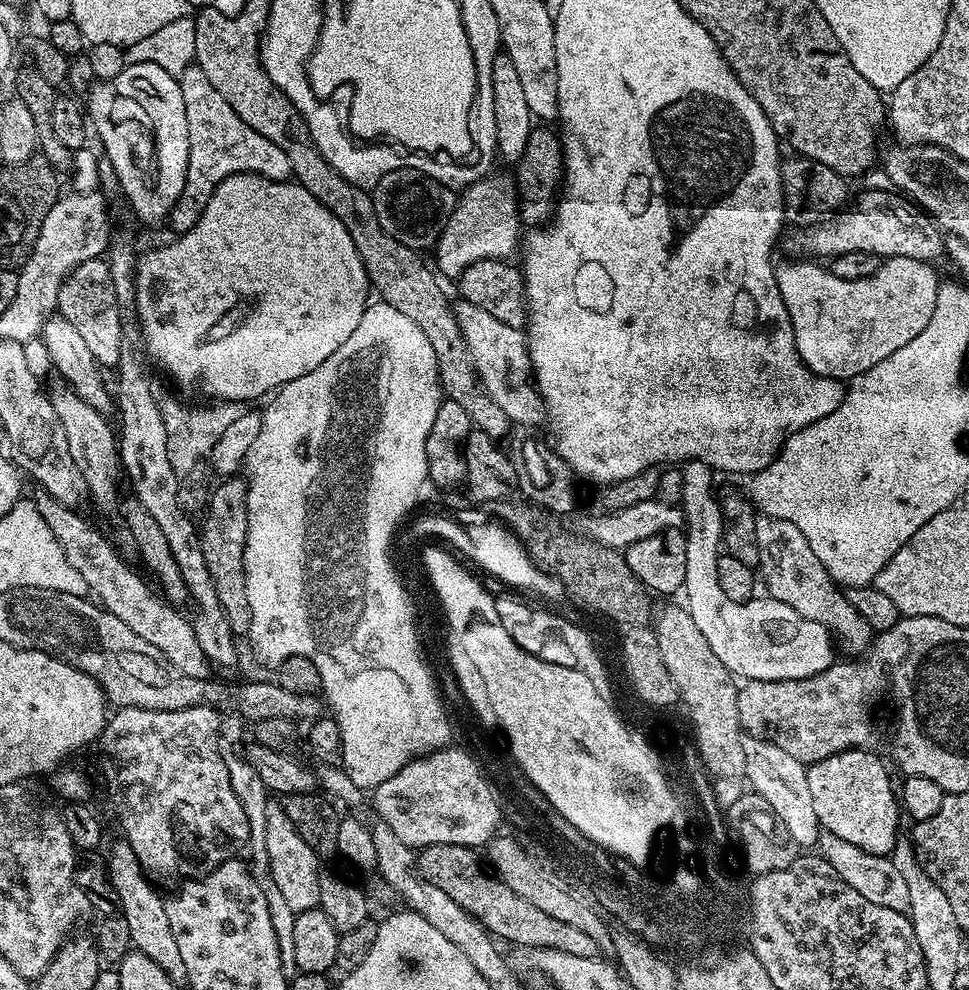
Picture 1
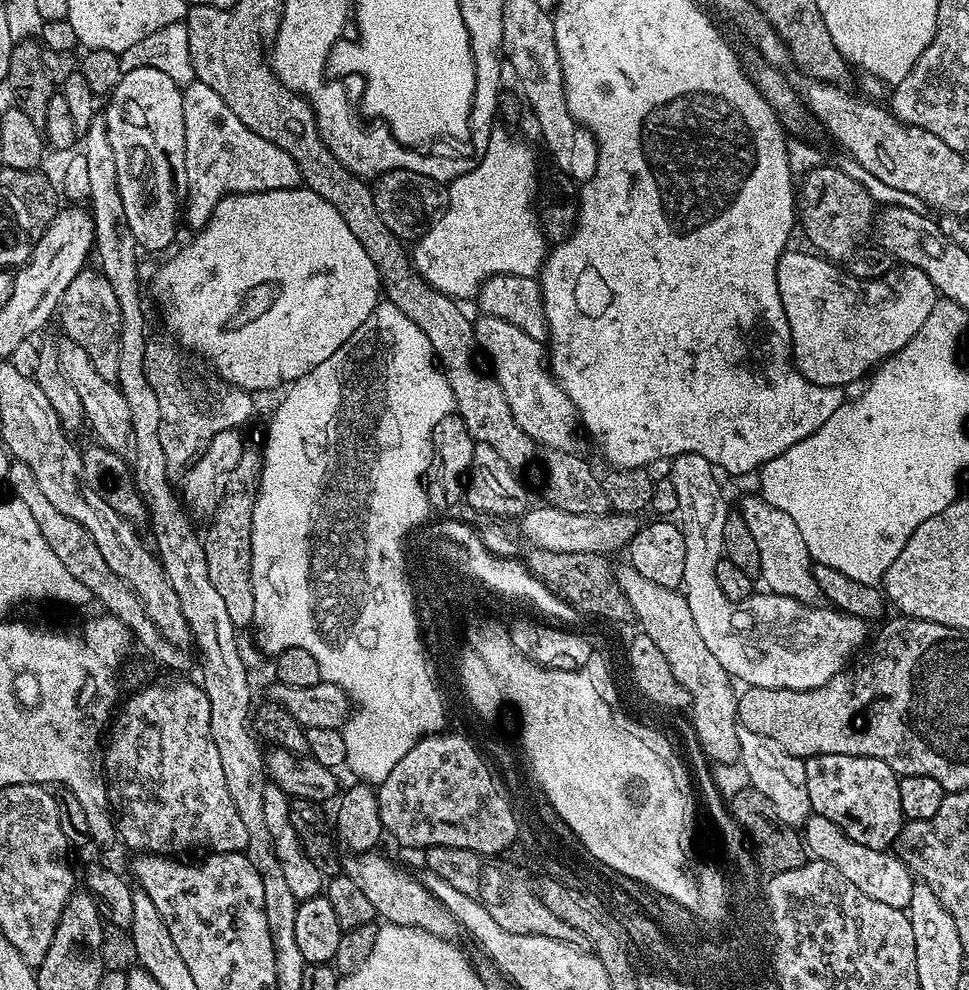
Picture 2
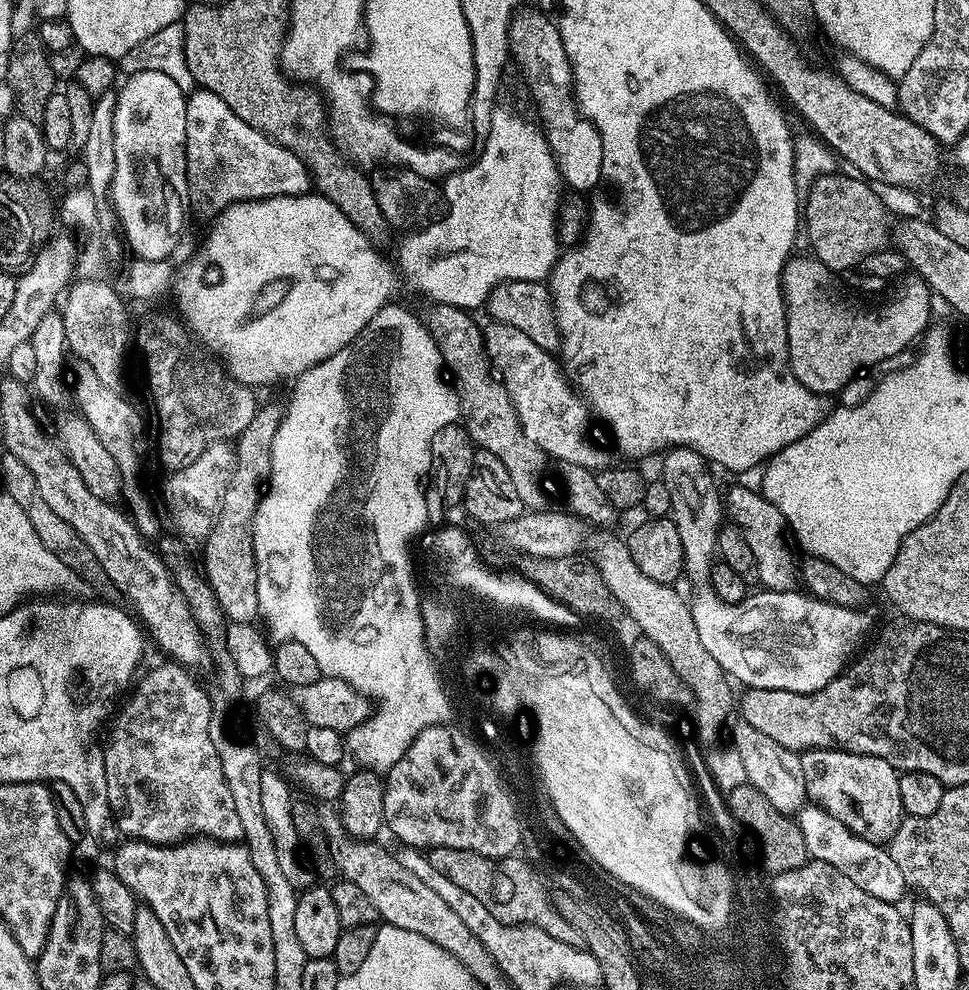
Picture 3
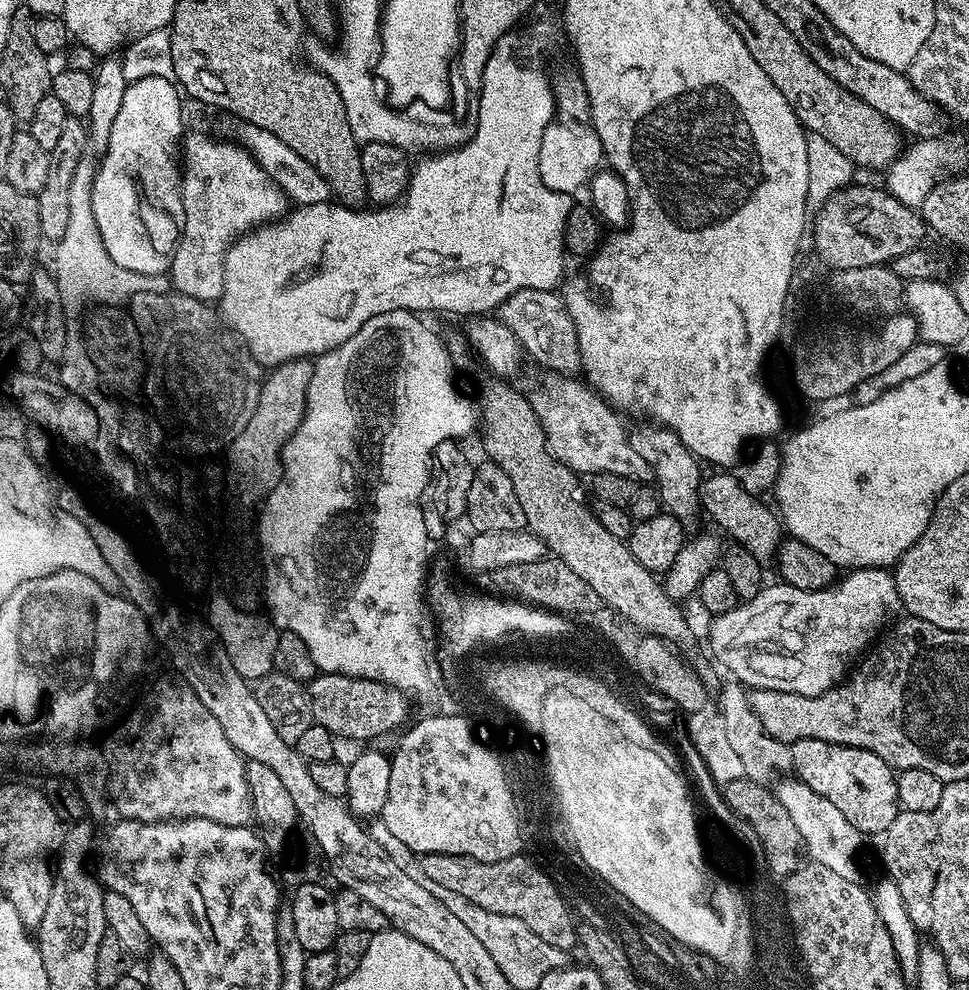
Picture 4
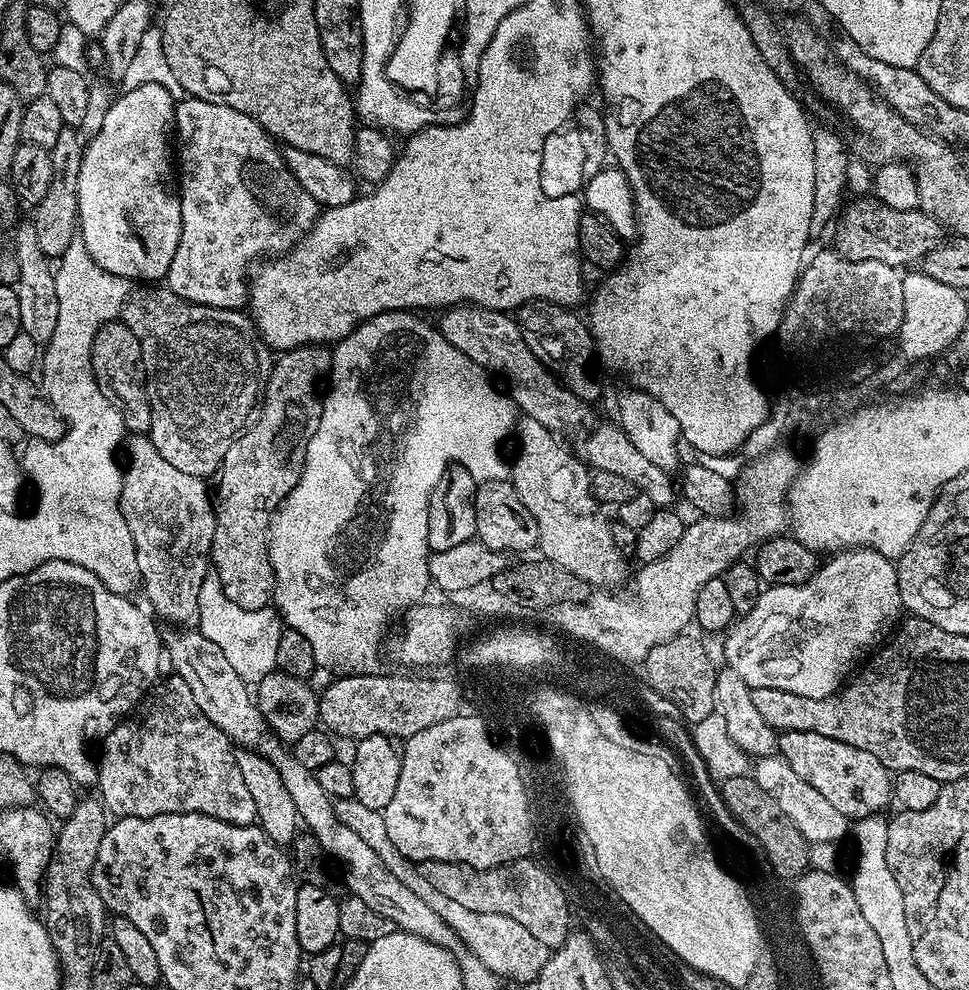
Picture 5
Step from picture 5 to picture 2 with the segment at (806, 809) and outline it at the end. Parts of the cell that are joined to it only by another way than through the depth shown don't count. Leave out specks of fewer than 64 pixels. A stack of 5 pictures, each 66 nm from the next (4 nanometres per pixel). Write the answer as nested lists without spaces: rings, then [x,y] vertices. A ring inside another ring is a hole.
[[[815,814],[808,817],[803,824],[802,839],[805,849],[815,859],[830,862],[830,866],[834,866],[834,870],[840,871],[845,878],[850,878],[850,882],[854,882],[854,886],[858,886],[862,894],[870,894],[870,898],[886,902],[886,906],[907,909],[912,897],[914,877],[908,867],[900,861],[899,855],[888,850],[870,850],[870,846],[854,842],[854,838],[850,838],[838,826],[834,826],[830,818]]]

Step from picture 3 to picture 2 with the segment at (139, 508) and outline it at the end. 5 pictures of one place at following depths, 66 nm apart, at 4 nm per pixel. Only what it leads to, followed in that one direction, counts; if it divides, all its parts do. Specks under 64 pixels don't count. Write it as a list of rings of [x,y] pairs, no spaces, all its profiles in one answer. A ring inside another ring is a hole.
[[[67,338],[61,339],[61,341],[58,344],[58,366],[68,385],[74,390],[78,390],[78,394],[82,398],[86,422],[96,431],[97,438],[95,439],[108,450],[123,453],[129,447],[132,435],[130,406],[126,402],[126,398],[113,381],[102,378],[102,374],[98,374],[98,370],[94,370],[90,356],[86,354],[86,350],[82,350],[82,346],[78,346],[73,340]]]

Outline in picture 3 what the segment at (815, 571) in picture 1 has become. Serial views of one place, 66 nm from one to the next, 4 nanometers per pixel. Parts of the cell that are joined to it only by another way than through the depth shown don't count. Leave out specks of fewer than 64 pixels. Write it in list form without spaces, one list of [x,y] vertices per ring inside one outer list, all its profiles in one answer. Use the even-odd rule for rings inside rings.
[[[736,484],[729,492],[726,492],[727,519],[734,522],[734,527],[740,531],[742,538],[746,538],[746,546],[750,546],[750,551],[754,553],[759,583],[769,592],[791,592],[798,576],[798,564],[794,556],[792,560],[793,545],[790,543],[788,523],[782,510],[778,510],[774,502],[767,500],[763,492],[755,487],[752,488],[743,488],[742,485]]]

